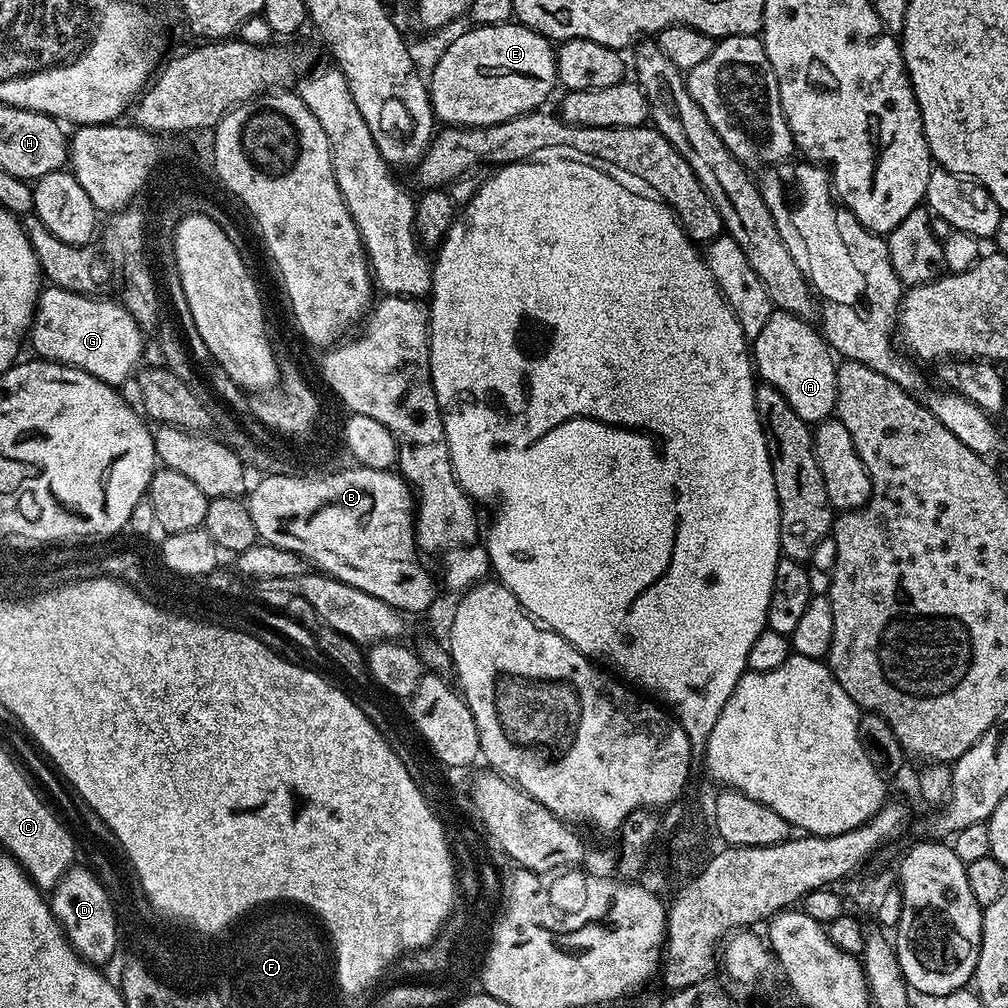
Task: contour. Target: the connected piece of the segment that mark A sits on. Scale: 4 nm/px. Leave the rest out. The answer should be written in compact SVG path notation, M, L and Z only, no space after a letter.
M773 310L766 327L762 329L762 334L751 345L750 352L754 357L754 368L759 379L765 384L774 386L790 402L790 407L798 418L802 418L809 426L815 426L822 420L827 420L836 411L836 365L834 353L828 347L827 340L819 331L812 329L813 325L789 312Z

